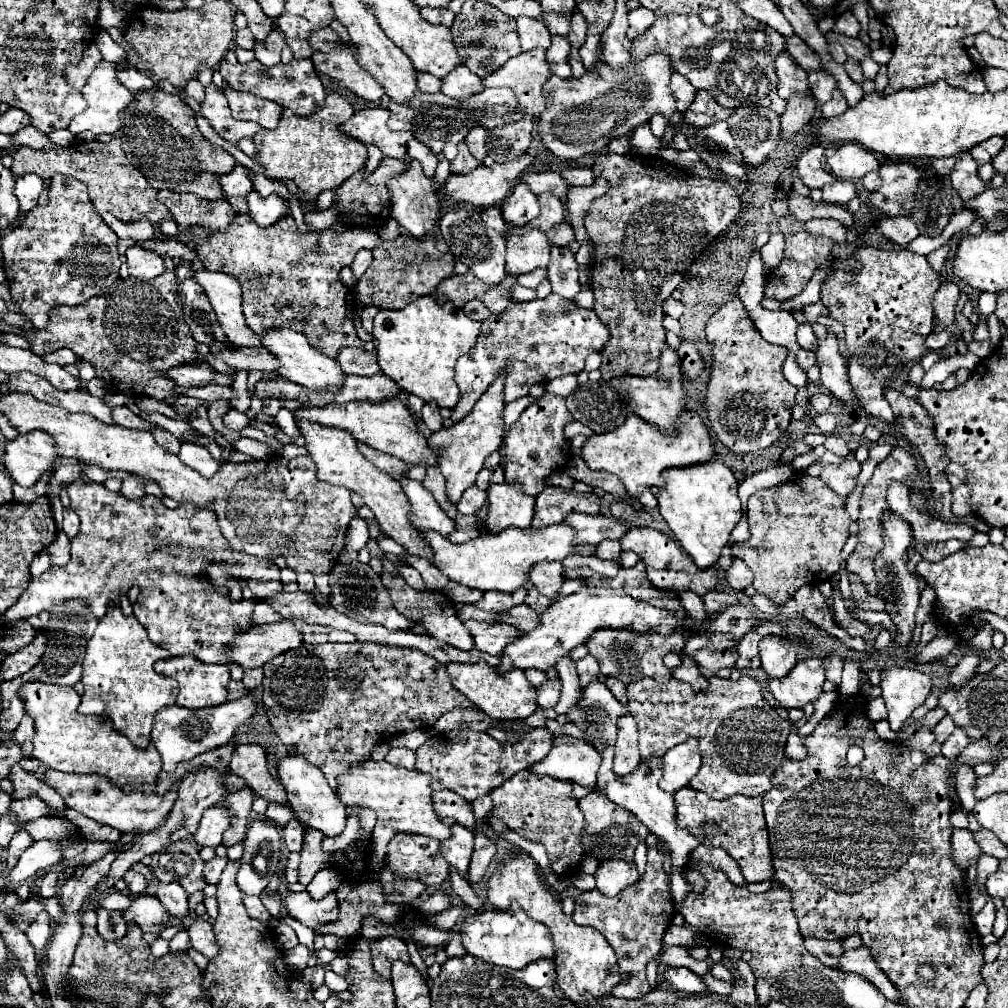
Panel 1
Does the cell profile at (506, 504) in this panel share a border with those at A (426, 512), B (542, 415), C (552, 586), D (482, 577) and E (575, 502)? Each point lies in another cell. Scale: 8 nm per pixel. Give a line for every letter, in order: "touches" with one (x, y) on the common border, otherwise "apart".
A: apart
B: touches (521, 487)
C: apart
D: touches (508, 528)
E: touches (533, 511)

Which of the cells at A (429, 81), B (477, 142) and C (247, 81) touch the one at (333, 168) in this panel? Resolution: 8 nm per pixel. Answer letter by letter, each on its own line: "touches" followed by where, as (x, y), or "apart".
A: apart
B: apart
C: touches (311, 113)

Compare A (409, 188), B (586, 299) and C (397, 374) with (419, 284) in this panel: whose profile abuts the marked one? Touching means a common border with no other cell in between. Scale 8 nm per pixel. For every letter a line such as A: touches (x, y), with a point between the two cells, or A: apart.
A: touches (416, 237)
B: apart
C: touches (406, 305)

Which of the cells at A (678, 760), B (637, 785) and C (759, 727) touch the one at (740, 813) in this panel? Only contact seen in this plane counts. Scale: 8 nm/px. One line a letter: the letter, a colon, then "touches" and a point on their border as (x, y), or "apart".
A: touches (679, 789)
B: touches (681, 827)
C: touches (722, 799)

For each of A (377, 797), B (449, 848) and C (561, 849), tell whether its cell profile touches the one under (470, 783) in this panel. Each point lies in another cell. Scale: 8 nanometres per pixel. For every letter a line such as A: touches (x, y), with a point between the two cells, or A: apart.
A: touches (428, 775)
B: apart
C: touches (507, 779)

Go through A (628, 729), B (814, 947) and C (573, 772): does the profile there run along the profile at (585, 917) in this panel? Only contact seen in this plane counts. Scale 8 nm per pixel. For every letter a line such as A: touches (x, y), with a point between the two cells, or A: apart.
A: apart
B: apart
C: apart

